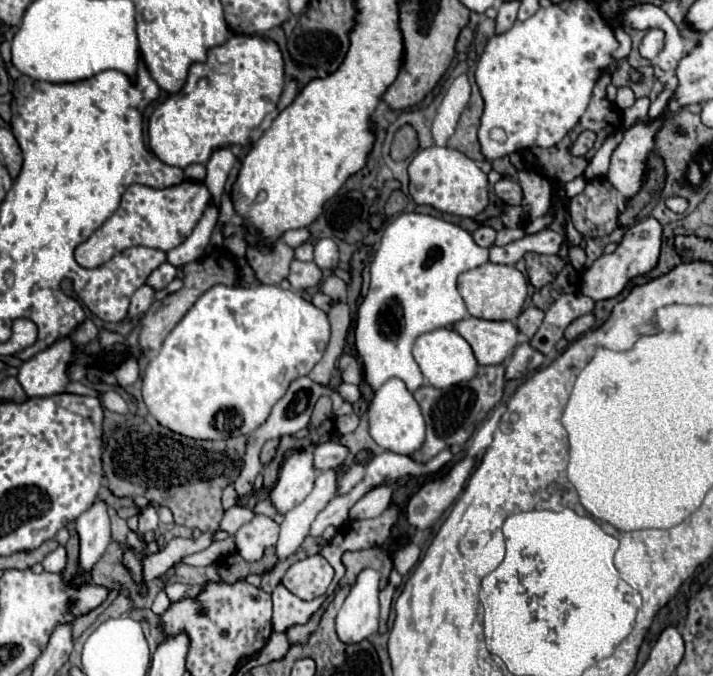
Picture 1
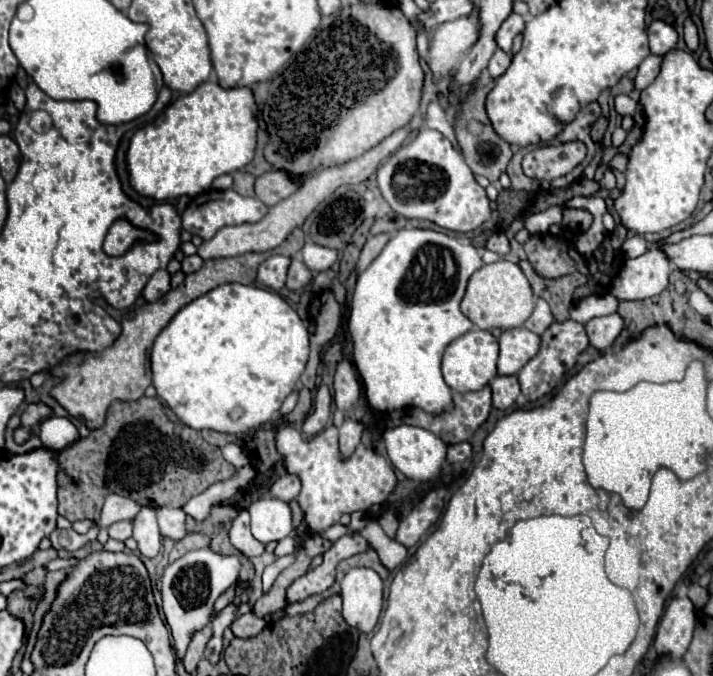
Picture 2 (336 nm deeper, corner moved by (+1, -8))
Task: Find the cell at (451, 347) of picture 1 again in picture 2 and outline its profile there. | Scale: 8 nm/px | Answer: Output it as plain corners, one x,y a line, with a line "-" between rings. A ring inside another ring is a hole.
470,330
456,338
444,352
442,374
446,384
456,392
472,392
484,388
496,376
498,360
498,338
488,330

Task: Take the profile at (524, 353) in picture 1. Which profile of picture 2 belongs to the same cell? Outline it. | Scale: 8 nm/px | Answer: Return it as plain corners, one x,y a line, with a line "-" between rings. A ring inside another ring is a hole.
496,376
490,382
490,388
492,388
492,406
498,410
510,408
520,394
520,384
516,376

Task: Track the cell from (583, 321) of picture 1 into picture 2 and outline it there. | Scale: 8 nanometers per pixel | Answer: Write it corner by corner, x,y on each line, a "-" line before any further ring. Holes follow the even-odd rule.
608,314
608,316
600,316
600,318
592,318
586,324
586,334
590,338
590,346
598,348
598,350
608,350
614,340
618,338
618,334
624,328
624,320
620,318
620,314

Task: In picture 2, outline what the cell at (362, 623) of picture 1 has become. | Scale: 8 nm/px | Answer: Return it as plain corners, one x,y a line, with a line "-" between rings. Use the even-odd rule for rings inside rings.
352,568
340,582
344,620
360,632
372,632
382,612
384,584
372,568

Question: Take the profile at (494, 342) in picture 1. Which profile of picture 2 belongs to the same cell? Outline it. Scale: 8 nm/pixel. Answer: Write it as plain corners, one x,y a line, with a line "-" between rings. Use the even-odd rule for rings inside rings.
512,328
502,332
498,374
518,374
520,368
540,350
540,336
526,328

